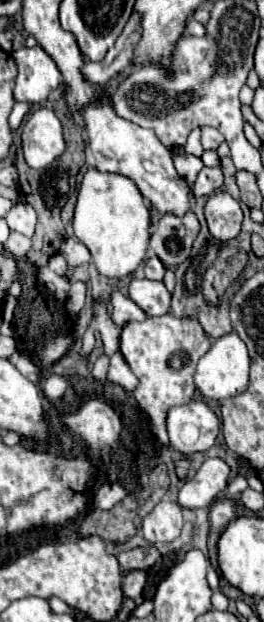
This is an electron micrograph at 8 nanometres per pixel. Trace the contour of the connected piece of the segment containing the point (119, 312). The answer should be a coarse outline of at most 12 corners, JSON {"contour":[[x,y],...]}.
{"contour":[[121,292],[113,294],[113,322],[123,328],[147,314]]}

